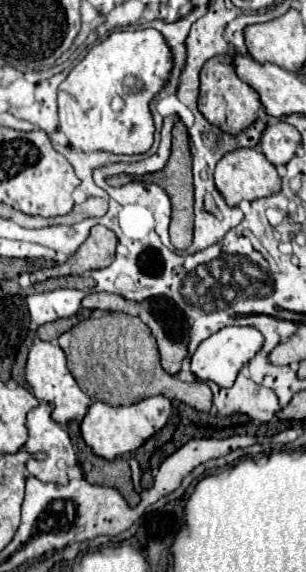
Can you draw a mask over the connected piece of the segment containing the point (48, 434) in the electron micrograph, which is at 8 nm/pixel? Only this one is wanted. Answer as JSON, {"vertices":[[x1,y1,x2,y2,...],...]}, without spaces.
{"vertices":[[40,402,36,408,32,408,28,412,26,418,26,426,28,426,28,442,26,442,26,450,28,452,44,452,46,458,44,462,28,462,28,472,32,476,36,476,42,482,56,482,56,484,66,484,68,476,66,476,66,468,76,464,76,452,74,446,70,442,70,436,50,418,52,414,52,406,48,402]]}

